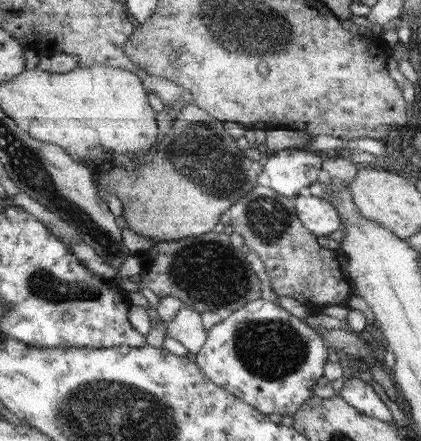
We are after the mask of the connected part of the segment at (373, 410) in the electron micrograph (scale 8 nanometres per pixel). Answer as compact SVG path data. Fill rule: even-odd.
M345 379L339 395L344 397L349 405L360 410L361 413L369 414L381 421L393 422L391 409L385 405L381 395L371 387L368 381L364 379Z

